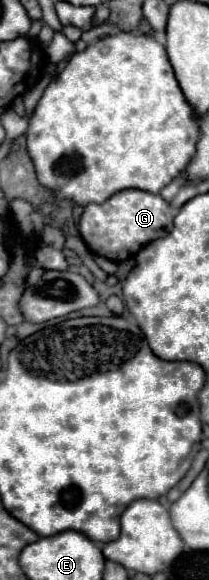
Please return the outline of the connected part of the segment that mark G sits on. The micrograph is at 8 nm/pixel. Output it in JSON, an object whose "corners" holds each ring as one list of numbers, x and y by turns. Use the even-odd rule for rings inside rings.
{"corners":[[127,189,117,191,105,203,87,205,79,221,79,233,91,253,119,263,133,257,143,245,151,243,153,239,165,237,173,229,173,217,175,209,161,195,151,195,139,189],[107,227,111,227,109,231,113,233,109,235,113,237,107,237]]}

